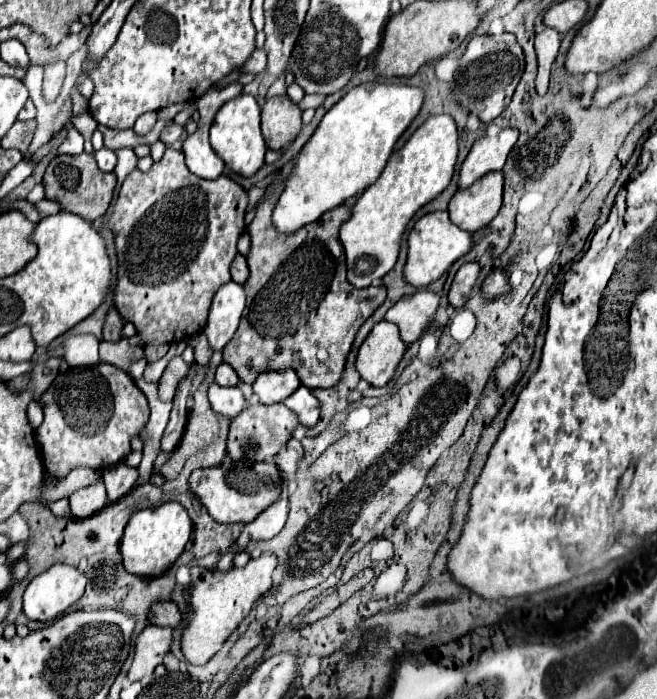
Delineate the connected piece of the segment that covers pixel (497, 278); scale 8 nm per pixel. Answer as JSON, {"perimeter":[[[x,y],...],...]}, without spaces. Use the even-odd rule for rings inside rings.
{"perimeter":[[[502,271],[490,273],[490,275],[486,277],[484,285],[482,285],[482,291],[486,293],[486,297],[492,297],[492,295],[498,297],[498,295],[502,295],[506,289],[508,289],[508,279],[506,279],[506,275],[504,275]]]}

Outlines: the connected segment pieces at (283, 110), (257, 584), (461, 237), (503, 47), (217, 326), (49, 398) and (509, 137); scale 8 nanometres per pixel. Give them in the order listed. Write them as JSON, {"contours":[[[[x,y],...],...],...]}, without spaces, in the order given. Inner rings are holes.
{"contours":[[[[286,95],[270,97],[262,107],[262,135],[268,149],[282,149],[298,135],[302,111]]],[[[262,553],[258,559],[250,559],[242,569],[212,571],[199,566],[190,567],[190,611],[186,629],[182,631],[182,653],[192,665],[204,665],[214,653],[218,653],[224,641],[238,629],[240,621],[252,611],[256,601],[274,587],[272,573],[276,563],[274,555]]],[[[434,211],[420,217],[408,235],[408,261],[404,267],[404,279],[414,287],[426,287],[434,283],[448,271],[454,261],[466,255],[474,247],[474,243],[474,235],[456,227],[446,211]]],[[[512,33],[480,37],[474,35],[468,43],[466,53],[460,59],[454,97],[470,113],[478,115],[480,121],[490,123],[508,107],[522,73],[524,73],[524,53]]],[[[230,281],[216,291],[208,323],[204,327],[208,343],[214,351],[222,351],[224,345],[234,337],[244,307],[246,307],[246,295],[242,285]]],[[[106,363],[60,373],[42,395],[40,405],[44,407],[44,421],[36,429],[36,439],[46,471],[56,477],[66,477],[80,465],[102,471],[124,463],[132,453],[130,439],[142,433],[150,415],[146,397],[130,375]]],[[[506,127],[498,135],[492,135],[492,137],[490,135],[480,137],[472,145],[468,157],[462,163],[458,185],[470,187],[482,175],[486,175],[490,171],[500,171],[506,163],[508,153],[516,145],[516,141],[518,141],[518,129],[516,127]]]]}

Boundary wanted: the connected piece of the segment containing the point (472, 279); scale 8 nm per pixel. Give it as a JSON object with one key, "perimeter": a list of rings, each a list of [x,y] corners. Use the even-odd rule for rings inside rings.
{"perimeter":[[[464,263],[458,269],[458,273],[454,277],[454,283],[450,287],[450,293],[448,293],[448,301],[450,301],[452,307],[462,309],[466,305],[466,301],[472,295],[472,287],[478,281],[478,273],[480,273],[478,263]]]}

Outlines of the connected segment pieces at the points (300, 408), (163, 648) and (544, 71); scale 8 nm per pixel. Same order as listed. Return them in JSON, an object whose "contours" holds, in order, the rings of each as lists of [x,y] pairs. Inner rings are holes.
{"contours":[[[[300,385],[296,389],[296,393],[284,401],[284,405],[290,407],[292,411],[296,411],[300,417],[300,423],[306,427],[314,427],[320,419],[320,401],[312,393],[312,389],[308,389],[304,385]]],[[[148,625],[136,639],[136,653],[134,653],[132,667],[128,671],[128,679],[150,681],[154,677],[154,669],[170,653],[170,645],[172,645],[170,627]]],[[[544,29],[536,35],[536,55],[538,55],[538,77],[536,77],[536,91],[538,95],[546,95],[548,81],[550,81],[550,69],[552,63],[560,51],[560,33],[556,29]]]]}

